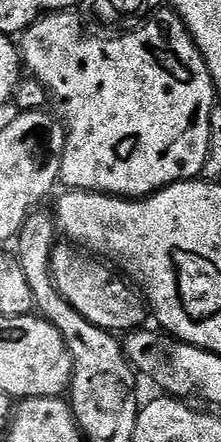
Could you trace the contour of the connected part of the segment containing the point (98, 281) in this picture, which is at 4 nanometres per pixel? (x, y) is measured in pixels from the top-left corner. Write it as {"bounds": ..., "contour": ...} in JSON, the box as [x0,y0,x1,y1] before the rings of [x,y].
{"bounds":[52,243,150,334],"contour":[[[57,243],[52,255],[52,277],[62,298],[66,298],[86,322],[94,322],[94,326],[102,330],[127,334],[143,329],[144,319],[149,319],[150,309],[145,297],[123,275],[117,274],[107,263],[85,254],[79,247]]]}

